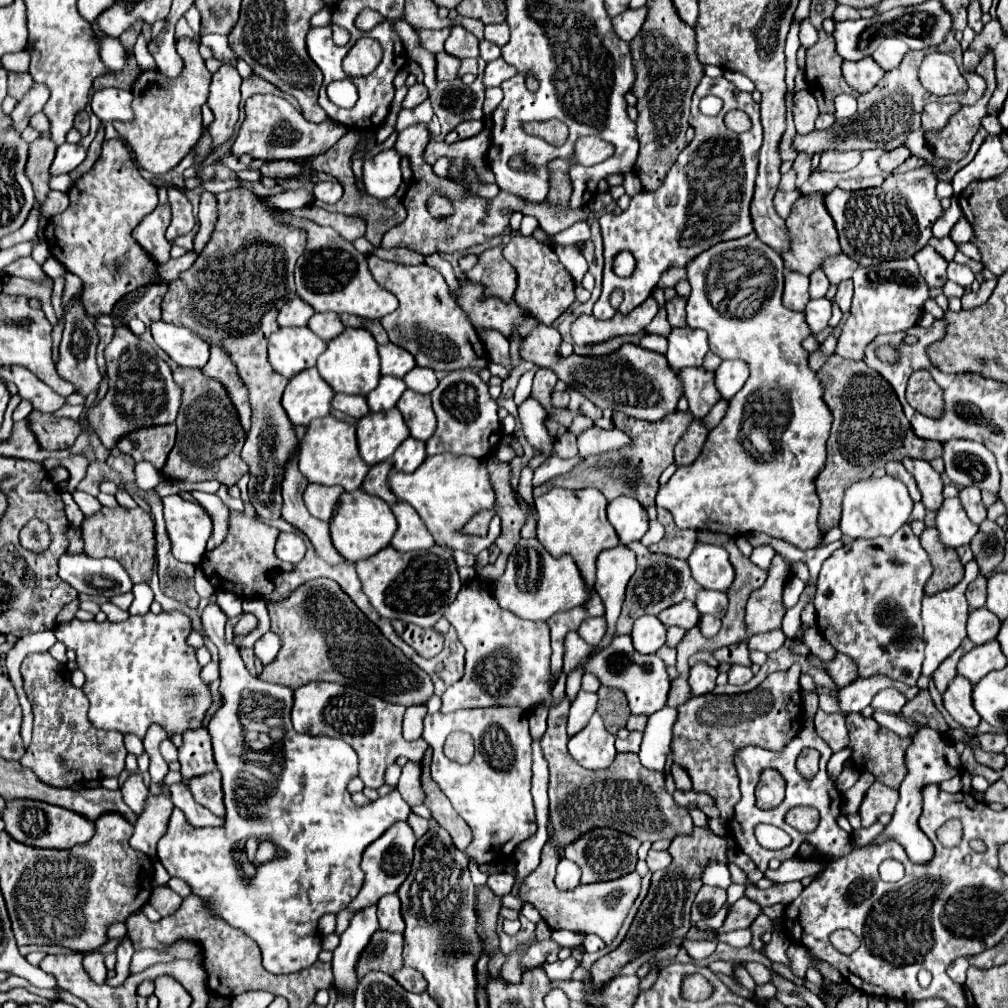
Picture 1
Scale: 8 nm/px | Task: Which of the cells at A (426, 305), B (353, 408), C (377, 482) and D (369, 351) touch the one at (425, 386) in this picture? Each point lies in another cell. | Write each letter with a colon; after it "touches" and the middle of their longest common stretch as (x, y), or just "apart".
A: touches (427, 367)
B: apart
C: apart
D: apart

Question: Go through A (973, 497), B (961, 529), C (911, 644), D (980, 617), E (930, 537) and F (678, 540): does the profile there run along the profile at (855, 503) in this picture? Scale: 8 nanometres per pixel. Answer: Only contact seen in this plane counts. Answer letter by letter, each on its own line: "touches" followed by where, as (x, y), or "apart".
A: apart
B: apart
C: touches (877, 536)
D: apart
E: apart
F: apart

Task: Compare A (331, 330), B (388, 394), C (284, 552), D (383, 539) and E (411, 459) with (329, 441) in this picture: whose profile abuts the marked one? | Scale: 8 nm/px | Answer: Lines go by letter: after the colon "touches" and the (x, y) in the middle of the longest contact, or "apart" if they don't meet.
A: apart
B: apart
C: apart
D: touches (353, 490)
E: apart

